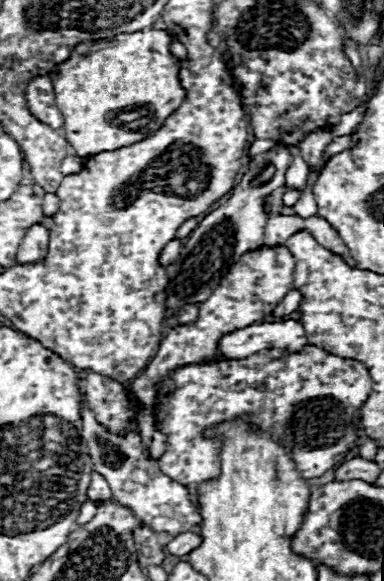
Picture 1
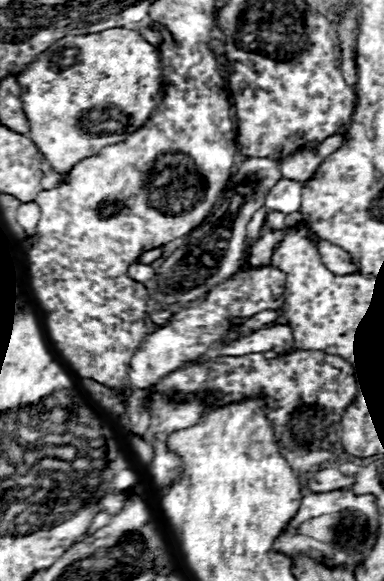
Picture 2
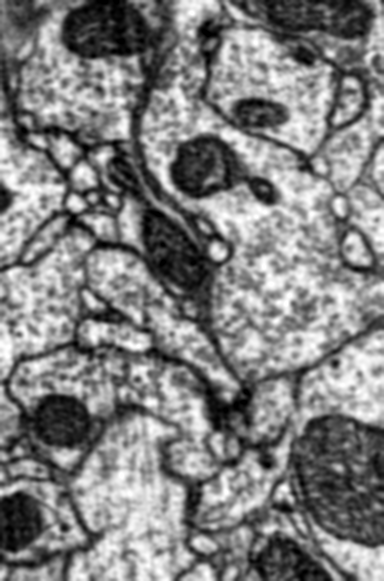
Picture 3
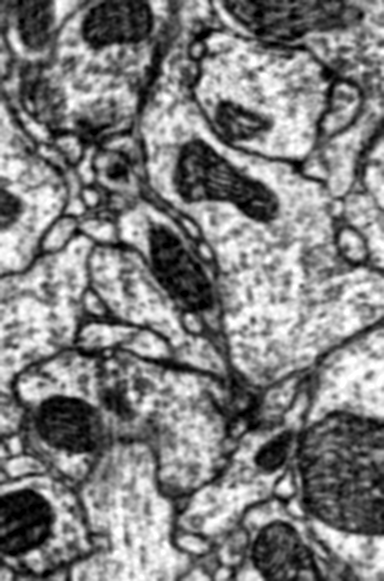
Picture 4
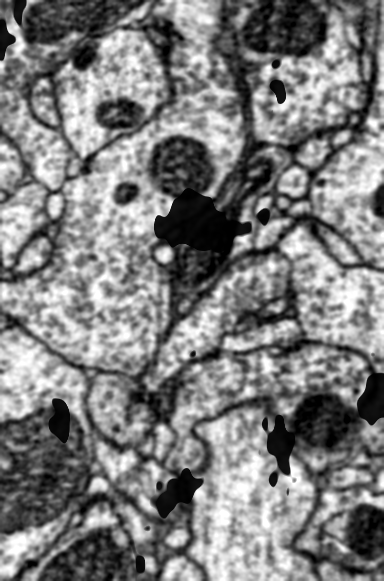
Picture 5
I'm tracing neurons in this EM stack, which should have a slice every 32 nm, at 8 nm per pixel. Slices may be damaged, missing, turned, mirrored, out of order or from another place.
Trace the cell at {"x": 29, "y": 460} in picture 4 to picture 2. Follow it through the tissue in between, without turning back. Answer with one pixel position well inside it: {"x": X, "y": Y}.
{"x": 330, "y": 479}

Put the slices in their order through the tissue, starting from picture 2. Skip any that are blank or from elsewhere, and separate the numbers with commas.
2, 5, 3, 1, 4

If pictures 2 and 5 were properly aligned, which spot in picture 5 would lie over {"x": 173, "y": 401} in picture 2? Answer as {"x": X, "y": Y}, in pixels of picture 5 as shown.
{"x": 195, "y": 392}

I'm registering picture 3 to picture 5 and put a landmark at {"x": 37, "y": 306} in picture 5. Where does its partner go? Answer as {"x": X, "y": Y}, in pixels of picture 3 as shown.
{"x": 353, "y": 305}

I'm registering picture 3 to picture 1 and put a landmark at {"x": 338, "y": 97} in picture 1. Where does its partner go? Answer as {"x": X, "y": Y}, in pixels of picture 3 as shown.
{"x": 38, "y": 98}

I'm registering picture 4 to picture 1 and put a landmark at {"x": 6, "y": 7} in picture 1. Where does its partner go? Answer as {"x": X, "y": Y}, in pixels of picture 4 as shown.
{"x": 382, "y": 8}

